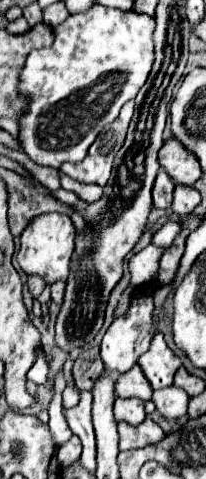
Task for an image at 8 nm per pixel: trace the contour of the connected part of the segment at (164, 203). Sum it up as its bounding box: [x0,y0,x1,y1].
[152,171,174,209]

